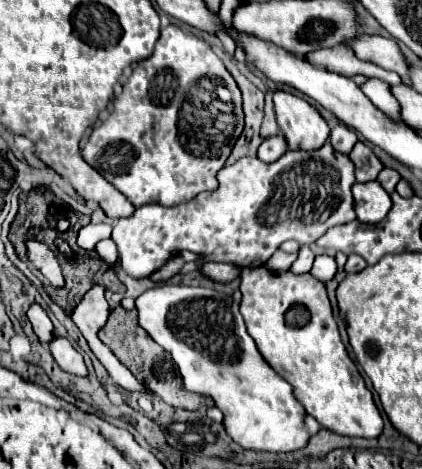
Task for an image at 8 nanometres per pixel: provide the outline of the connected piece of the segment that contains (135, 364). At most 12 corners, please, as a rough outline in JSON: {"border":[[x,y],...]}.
{"border":[[136,309],[110,311],[98,333],[154,395],[182,409],[190,393],[160,345],[138,325]]}

